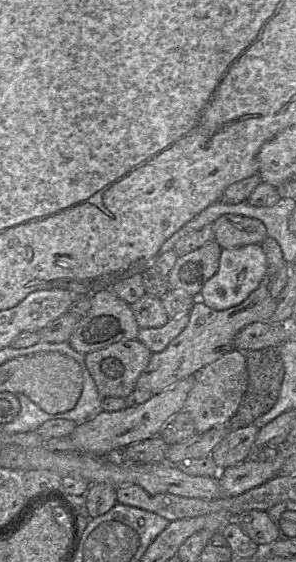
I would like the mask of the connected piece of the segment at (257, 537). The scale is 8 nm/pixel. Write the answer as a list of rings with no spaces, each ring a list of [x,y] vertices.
[[[251,510],[237,517],[235,521],[259,546],[270,546],[279,539],[278,531],[266,511]]]

